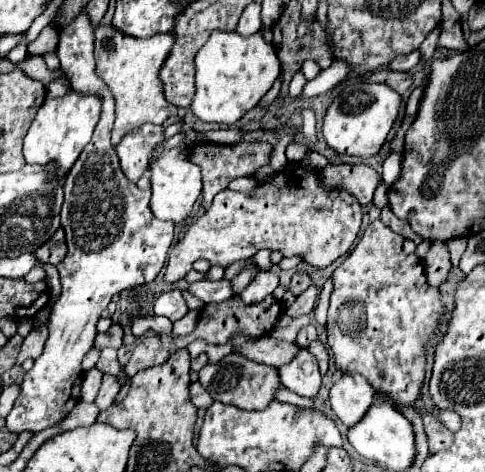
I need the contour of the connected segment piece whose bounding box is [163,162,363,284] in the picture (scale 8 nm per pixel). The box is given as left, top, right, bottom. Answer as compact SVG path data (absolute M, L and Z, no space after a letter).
M301 162L287 164L279 174L275 174L275 178L271 178L269 182L259 184L257 190L251 196L233 192L229 188L219 192L215 196L211 208L197 222L193 222L187 228L185 236L169 252L163 280L167 284L173 284L173 282L185 278L185 274L191 270L191 264L199 258L205 258L211 264L227 268L237 260L245 260L245 258L255 256L261 248L281 250L283 256L297 256L299 254L309 264L313 264L317 268L325 268L331 262L335 262L339 256L343 256L353 246L353 242L359 234L361 216L363 216L361 204L349 192L325 188L319 182L319 174L311 168L305 168Z

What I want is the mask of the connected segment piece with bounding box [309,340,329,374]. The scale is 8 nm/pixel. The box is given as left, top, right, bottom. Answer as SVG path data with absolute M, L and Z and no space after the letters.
M321 340L311 342L311 344L309 344L309 352L311 352L311 354L317 358L321 372L325 374L325 372L327 372L327 366L329 366L329 356L327 356L327 350L325 350L323 342L321 342Z

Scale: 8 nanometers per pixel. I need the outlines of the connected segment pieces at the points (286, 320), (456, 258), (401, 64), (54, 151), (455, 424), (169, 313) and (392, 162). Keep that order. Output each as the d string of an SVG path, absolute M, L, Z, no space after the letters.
M311 313L302 315L292 321L289 316L283 314L279 319L279 322L277 322L275 330L273 330L273 332L269 336L277 338L278 340L295 343L299 330L303 326L309 325L311 321Z
M459 237L463 239L450 239L445 241L445 245L450 252L450 261L452 266L458 266L461 256L467 247L466 237Z
M419 50L411 52L411 54L403 54L403 56L395 58L395 60L391 60L391 62L387 64L387 70L393 70L393 72L409 72L411 68L417 66L419 56L421 56Z
M69 90L63 98L47 98L43 106L37 110L37 116L25 136L23 154L29 164L47 164L51 160L57 162L57 178L63 178L73 162L79 158L81 150L89 144L93 128L101 114L103 98L97 94L79 94L77 90Z
M441 410L439 412L439 418L453 432L457 432L459 426L461 426L461 418L459 418L459 414L455 414L455 410Z
M169 290L169 292L163 292L159 298L157 298L157 304L153 306L153 312L157 316L167 316L171 322L183 318L187 314L187 304L181 296L181 290Z
M393 152L393 154L389 154L389 158L383 162L383 174L381 174L383 184L391 186L391 184L397 180L399 172L401 172L401 154L395 154L395 152Z

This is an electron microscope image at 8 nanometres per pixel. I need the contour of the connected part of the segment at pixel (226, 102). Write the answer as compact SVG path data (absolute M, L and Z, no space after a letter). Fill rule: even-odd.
M215 30L207 44L195 56L195 98L191 110L205 122L233 124L247 110L251 110L261 96L273 86L281 74L281 64L271 42L263 38L263 32L241 36L239 32Z

